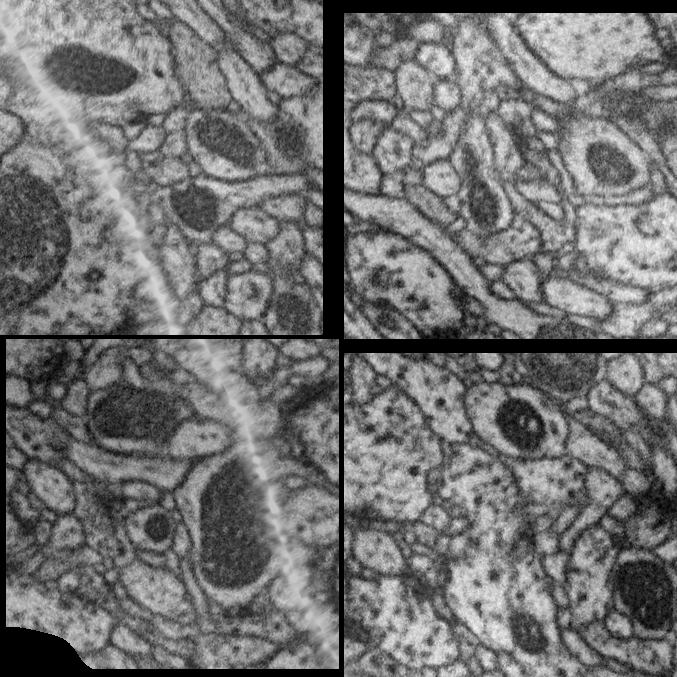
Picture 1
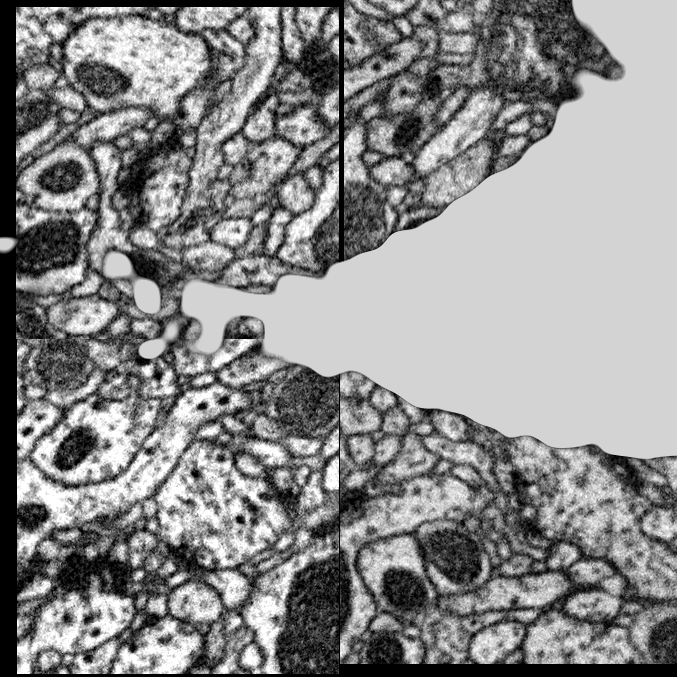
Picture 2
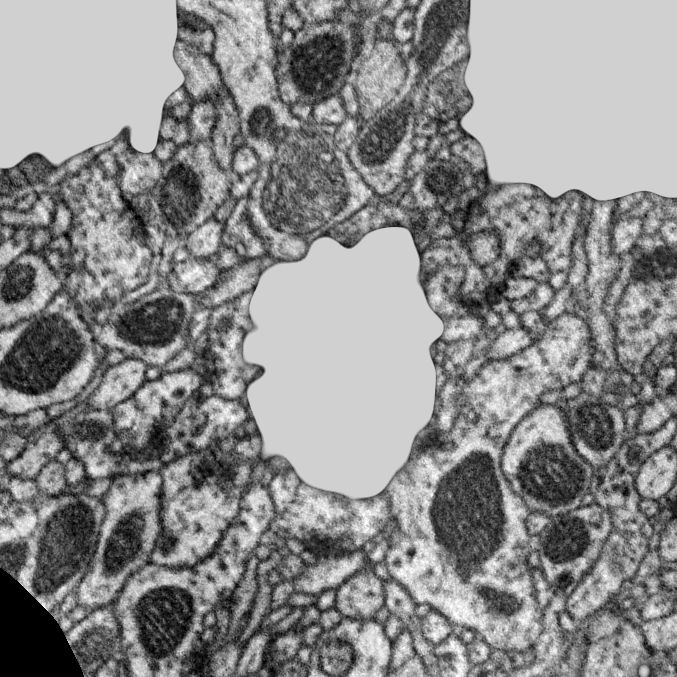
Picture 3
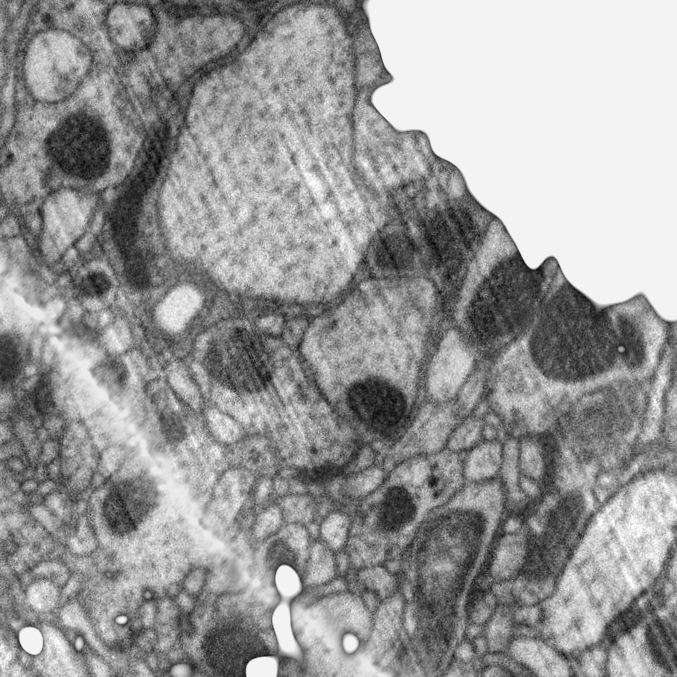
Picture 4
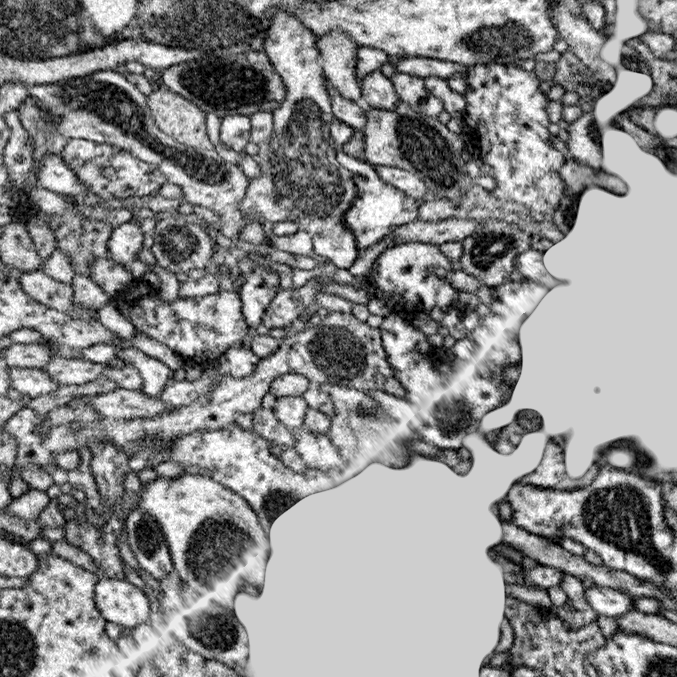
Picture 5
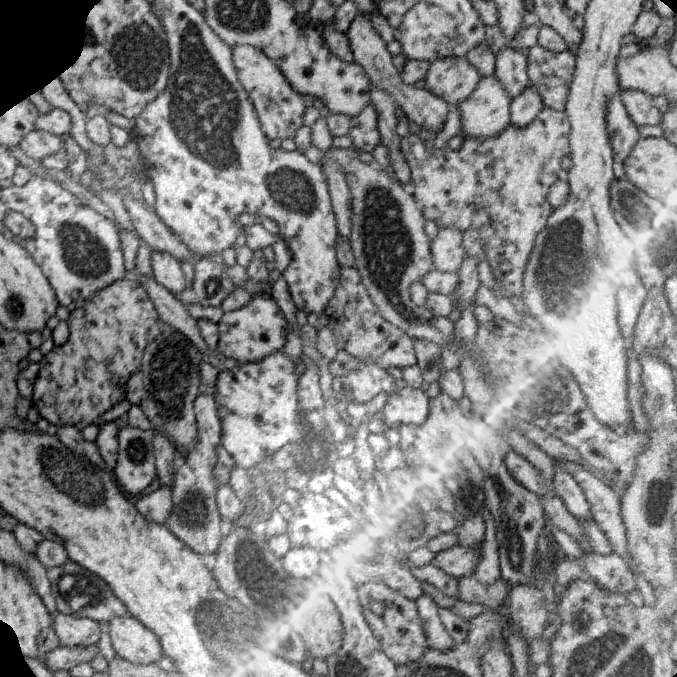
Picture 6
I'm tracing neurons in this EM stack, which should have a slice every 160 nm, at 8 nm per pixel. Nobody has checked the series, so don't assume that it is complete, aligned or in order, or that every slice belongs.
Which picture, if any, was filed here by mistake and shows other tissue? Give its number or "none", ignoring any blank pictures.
4

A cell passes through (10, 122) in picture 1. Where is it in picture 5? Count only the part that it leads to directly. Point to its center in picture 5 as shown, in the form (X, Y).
(15, 247)

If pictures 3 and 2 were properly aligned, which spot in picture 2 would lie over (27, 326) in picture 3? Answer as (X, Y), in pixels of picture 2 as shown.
(50, 217)

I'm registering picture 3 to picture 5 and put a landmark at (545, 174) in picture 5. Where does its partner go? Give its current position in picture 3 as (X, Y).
(88, 290)

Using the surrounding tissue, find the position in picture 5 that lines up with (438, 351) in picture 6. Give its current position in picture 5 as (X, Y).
(262, 382)

